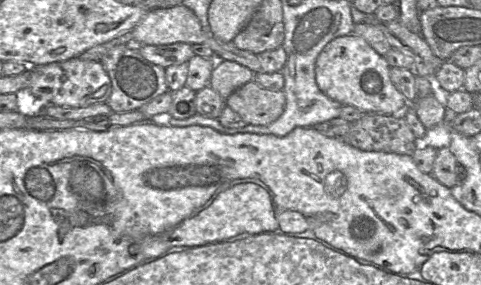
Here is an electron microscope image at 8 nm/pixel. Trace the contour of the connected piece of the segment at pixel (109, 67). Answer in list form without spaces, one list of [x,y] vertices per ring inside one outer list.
[[[118,45],[99,61],[109,75],[112,92],[106,104],[113,112],[129,112],[140,109],[155,97],[168,91],[165,69],[147,61],[136,45]]]

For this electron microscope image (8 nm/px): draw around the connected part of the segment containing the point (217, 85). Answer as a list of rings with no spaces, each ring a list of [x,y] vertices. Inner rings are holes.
[[[217,60],[210,78],[210,87],[226,100],[236,89],[253,81],[255,73],[234,61]]]

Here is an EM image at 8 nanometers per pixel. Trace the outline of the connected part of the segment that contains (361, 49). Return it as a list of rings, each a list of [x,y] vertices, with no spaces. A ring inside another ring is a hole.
[[[354,34],[340,36],[330,41],[316,60],[315,79],[319,89],[330,99],[341,105],[354,106],[364,113],[393,115],[407,109],[409,103],[390,79],[390,65],[363,38]]]

